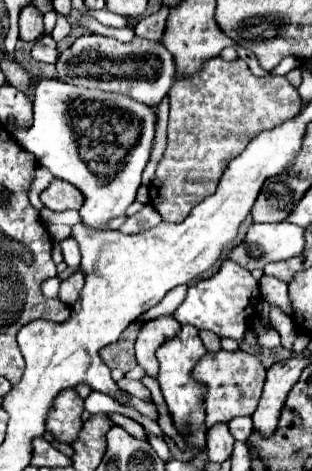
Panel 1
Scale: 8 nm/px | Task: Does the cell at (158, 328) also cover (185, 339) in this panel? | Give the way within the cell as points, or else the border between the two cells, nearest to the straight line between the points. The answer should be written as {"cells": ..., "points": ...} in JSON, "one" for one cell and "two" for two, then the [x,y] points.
{"cells":"two","points":[[155,377],[159,368],[159,362],[155,355],[156,350],[166,340],[175,336],[180,331],[181,325]]}

